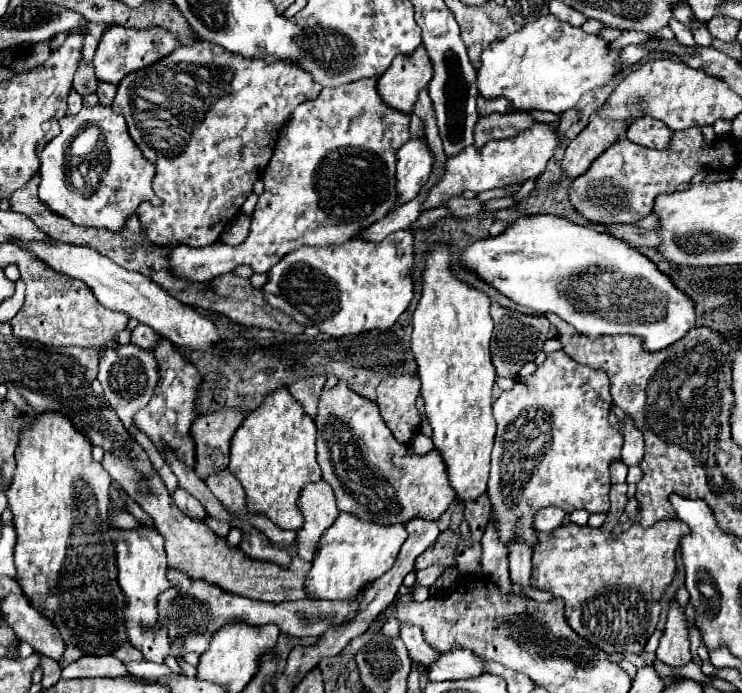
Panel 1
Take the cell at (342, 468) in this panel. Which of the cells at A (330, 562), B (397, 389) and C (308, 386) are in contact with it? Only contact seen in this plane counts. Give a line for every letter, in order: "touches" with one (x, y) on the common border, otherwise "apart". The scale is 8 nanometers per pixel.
A: touches (371, 521)
B: touches (388, 426)
C: touches (318, 404)

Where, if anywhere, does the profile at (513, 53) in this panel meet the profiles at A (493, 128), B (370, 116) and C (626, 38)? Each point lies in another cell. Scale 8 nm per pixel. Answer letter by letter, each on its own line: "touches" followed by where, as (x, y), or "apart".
A: touches (519, 111)
B: apart
C: touches (612, 48)

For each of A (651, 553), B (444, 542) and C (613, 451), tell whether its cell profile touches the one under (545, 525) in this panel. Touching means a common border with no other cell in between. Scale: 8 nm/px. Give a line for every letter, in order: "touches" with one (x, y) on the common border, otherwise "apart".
A: touches (548, 532)
B: apart
C: touches (546, 507)

